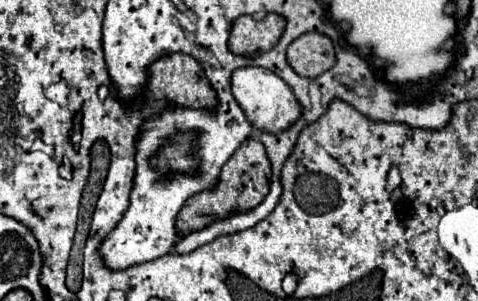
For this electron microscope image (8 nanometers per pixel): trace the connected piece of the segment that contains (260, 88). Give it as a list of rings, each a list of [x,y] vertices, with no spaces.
[[[243,66],[237,68],[231,74],[231,90],[235,100],[245,108],[245,114],[249,116],[251,124],[259,130],[269,130],[269,132],[279,132],[291,126],[303,112],[299,102],[295,100],[291,88],[271,70],[259,68],[259,66]]]

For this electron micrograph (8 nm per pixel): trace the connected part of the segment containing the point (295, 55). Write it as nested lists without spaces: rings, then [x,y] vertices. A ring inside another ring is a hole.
[[[307,32],[293,40],[287,50],[291,68],[305,78],[315,78],[335,66],[335,48],[329,36],[321,32]]]

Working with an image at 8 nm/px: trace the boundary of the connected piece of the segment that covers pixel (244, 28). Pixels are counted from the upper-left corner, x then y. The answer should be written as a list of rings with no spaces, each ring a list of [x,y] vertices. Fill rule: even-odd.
[[[269,12],[263,20],[253,20],[251,16],[241,16],[233,22],[229,48],[235,54],[259,56],[273,48],[281,34],[285,32],[287,20],[281,14]]]

